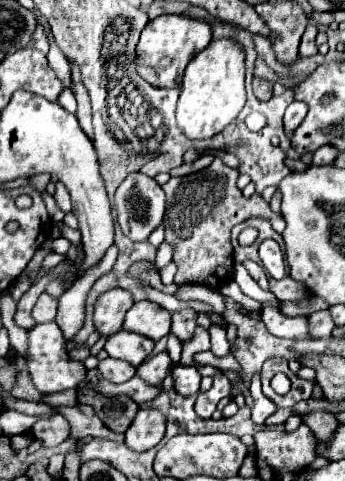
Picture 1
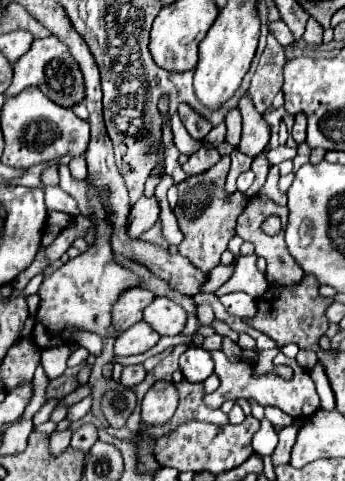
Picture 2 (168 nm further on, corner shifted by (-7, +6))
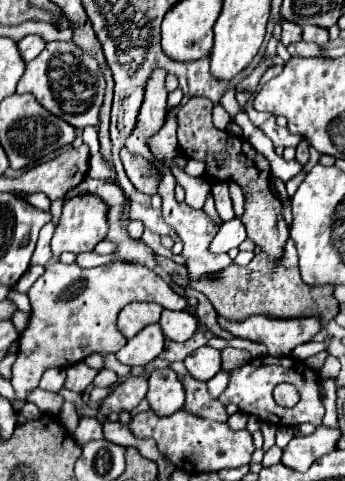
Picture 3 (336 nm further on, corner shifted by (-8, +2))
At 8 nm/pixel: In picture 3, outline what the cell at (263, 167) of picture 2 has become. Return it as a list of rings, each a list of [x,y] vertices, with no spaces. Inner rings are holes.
[[[234,218],[234,220],[220,226],[220,230],[214,236],[214,240],[210,242],[208,250],[212,254],[222,254],[222,252],[228,252],[230,248],[240,246],[244,240],[246,240],[246,228],[244,228],[241,220]]]

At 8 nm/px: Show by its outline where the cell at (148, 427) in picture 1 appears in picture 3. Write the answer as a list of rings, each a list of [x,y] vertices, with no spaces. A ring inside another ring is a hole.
[[[168,368],[154,370],[148,378],[148,396],[146,400],[150,402],[150,408],[160,414],[160,416],[170,416],[178,412],[184,404],[184,388],[176,376],[176,372]]]

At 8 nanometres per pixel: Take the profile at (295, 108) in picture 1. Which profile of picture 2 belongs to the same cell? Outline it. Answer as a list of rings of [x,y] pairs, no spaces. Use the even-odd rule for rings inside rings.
[[[295,114],[295,124],[293,124],[293,138],[297,144],[305,140],[305,126],[307,126],[307,116],[305,114]]]

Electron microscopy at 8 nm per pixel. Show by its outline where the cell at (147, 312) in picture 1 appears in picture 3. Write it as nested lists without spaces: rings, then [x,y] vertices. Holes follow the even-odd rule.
[[[164,310],[162,318],[160,318],[160,328],[168,340],[186,342],[194,336],[194,332],[198,328],[198,320],[186,310],[182,310],[182,312]]]

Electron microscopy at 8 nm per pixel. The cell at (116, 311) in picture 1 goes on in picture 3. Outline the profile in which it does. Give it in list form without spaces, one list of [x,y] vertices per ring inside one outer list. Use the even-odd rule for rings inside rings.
[[[132,302],[124,306],[124,310],[118,314],[118,330],[126,336],[132,338],[136,336],[142,328],[156,324],[160,320],[162,306],[160,304],[150,304],[150,302]]]

